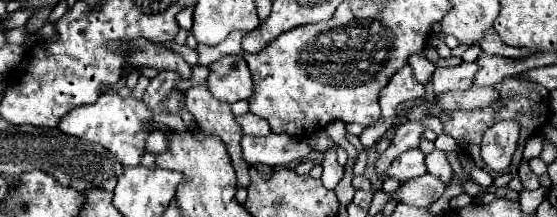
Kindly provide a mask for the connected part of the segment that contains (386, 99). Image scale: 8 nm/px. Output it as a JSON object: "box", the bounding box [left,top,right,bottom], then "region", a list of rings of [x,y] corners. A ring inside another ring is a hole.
{"box":[379,65,425,119],"region":[[[409,65],[401,67],[397,75],[389,81],[389,85],[379,93],[379,103],[381,103],[381,117],[389,119],[395,117],[397,105],[405,101],[415,101],[425,97],[425,87],[413,77],[413,71]]]}

